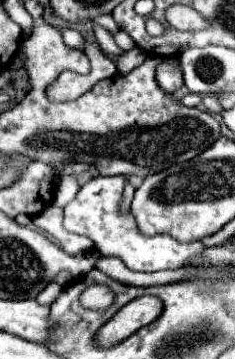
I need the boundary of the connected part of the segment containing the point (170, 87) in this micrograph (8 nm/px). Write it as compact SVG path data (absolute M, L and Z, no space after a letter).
M164 59L156 69L156 79L160 81L160 87L168 93L174 93L184 87L184 77L178 59Z

